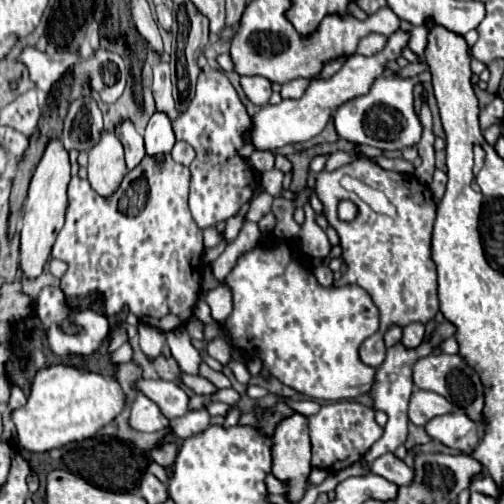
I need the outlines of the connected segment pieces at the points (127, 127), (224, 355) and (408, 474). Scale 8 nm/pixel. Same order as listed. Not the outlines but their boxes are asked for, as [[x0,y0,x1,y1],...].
[[118,121,144,169],[208,337,230,365],[372,453,414,485]]

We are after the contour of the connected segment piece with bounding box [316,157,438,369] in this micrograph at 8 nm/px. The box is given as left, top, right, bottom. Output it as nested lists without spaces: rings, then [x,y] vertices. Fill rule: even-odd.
[[[356,159],[350,165],[344,165],[332,173],[320,171],[316,175],[316,193],[324,203],[324,215],[328,223],[336,229],[342,247],[342,259],[346,263],[346,273],[340,277],[338,285],[356,283],[372,297],[374,305],[380,311],[380,329],[376,335],[368,337],[360,347],[360,359],[378,369],[384,363],[386,347],[384,333],[392,325],[406,327],[410,323],[428,325],[438,313],[436,297],[436,267],[430,259],[430,237],[436,217],[436,203],[428,185],[420,183],[414,175],[384,171],[378,165],[372,165],[368,159]],[[342,175],[364,181],[368,187],[380,189],[384,201],[378,209],[366,205],[356,193],[340,187]],[[350,199],[358,207],[354,221],[342,221],[338,217],[338,201]]]

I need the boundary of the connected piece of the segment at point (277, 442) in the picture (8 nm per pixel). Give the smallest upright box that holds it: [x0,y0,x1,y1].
[272,411,310,501]

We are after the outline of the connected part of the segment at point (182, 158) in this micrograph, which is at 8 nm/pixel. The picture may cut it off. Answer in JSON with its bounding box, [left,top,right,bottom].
[172,141,194,165]

